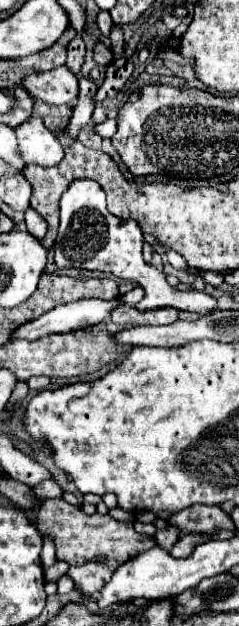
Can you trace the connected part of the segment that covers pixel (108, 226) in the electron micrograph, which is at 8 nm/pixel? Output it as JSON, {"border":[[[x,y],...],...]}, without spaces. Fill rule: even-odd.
{"border":[[[76,179],[68,185],[60,199],[60,229],[54,243],[54,263],[58,269],[80,267],[88,271],[112,273],[126,281],[136,281],[144,291],[144,309],[174,307],[200,315],[208,315],[216,301],[200,291],[180,291],[166,283],[162,271],[144,263],[142,259],[142,231],[136,223],[118,219],[106,209],[104,189],[94,179]]]}

